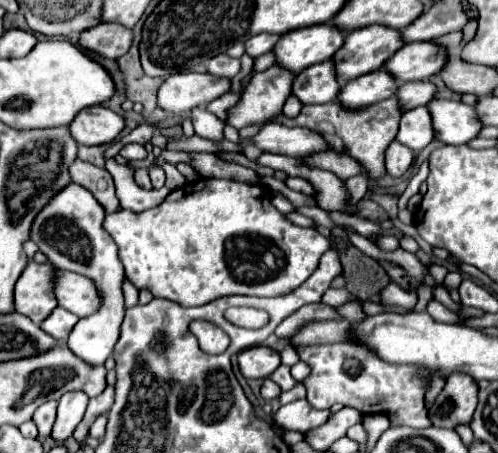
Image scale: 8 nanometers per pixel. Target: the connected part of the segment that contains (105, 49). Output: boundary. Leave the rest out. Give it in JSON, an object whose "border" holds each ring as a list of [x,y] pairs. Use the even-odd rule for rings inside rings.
{"border":[[[99,24],[81,34],[81,46],[105,58],[121,58],[133,44],[133,30],[121,24]]]}

